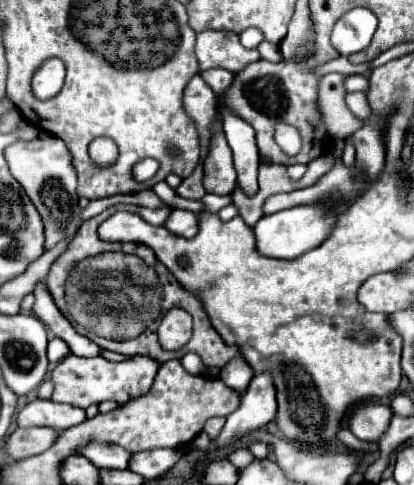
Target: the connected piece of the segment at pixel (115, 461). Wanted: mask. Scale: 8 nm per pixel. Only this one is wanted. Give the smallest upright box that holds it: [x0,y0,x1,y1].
[79,442,131,468]

